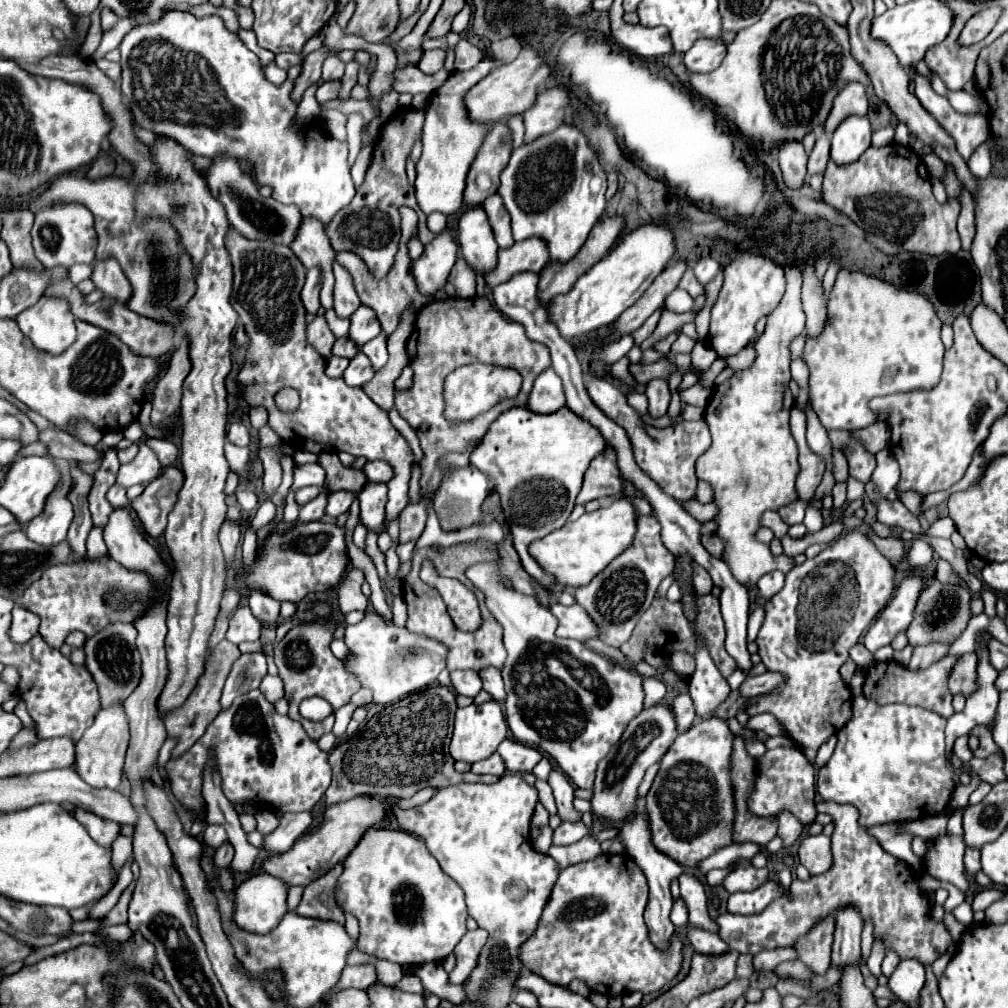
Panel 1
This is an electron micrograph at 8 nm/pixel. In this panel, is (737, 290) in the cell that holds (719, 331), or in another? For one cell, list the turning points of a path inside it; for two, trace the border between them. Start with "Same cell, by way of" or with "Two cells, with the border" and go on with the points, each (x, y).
Same cell, by way of (731, 318)

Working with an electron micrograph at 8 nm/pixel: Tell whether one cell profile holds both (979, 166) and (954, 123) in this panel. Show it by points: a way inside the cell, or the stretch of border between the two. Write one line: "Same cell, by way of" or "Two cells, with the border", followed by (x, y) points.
Two cells, with the border (967, 162), (972, 157), (974, 151), (988, 139), (992, 132)

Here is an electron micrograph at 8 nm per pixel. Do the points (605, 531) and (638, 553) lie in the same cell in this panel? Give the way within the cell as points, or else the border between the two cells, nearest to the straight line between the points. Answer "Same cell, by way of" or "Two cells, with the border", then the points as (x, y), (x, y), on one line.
Two cells, with the border (570, 590), (591, 583), (591, 580), (596, 575), (599, 575), (617, 556), (622, 555), (624, 551), (632, 547), (639, 516)

